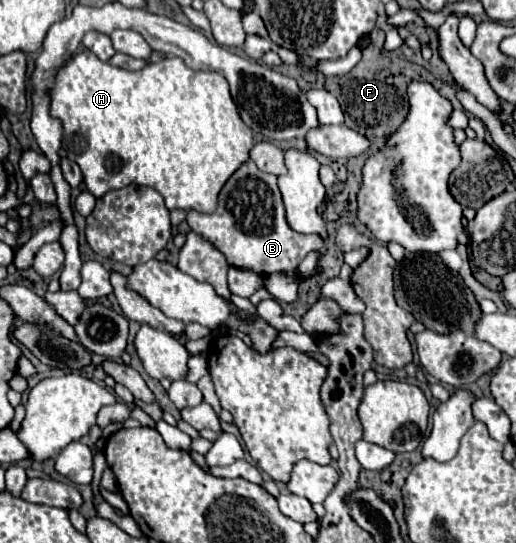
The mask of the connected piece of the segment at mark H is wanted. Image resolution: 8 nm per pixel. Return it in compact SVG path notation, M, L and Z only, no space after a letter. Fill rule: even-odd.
M85 49L57 73L51 115L63 121L63 149L67 151L67 159L81 167L83 183L91 195L103 197L129 183L147 185L163 195L169 211L195 209L213 213L221 187L249 159L253 147L253 131L241 121L225 77L193 71L179 57L149 63L141 71L127 71L101 61Z

